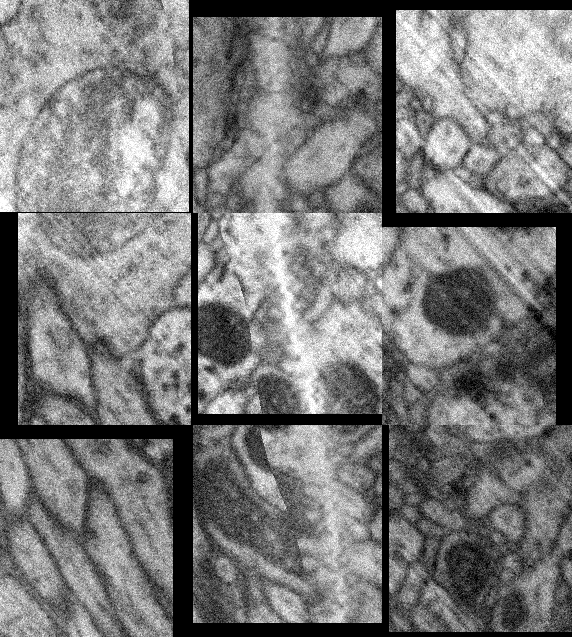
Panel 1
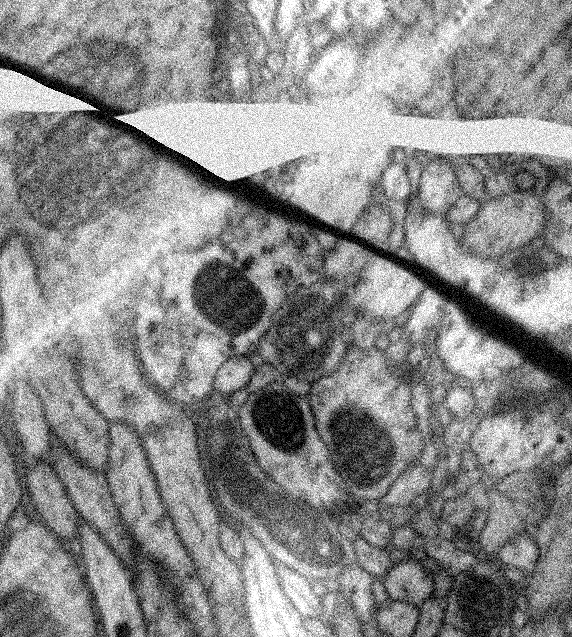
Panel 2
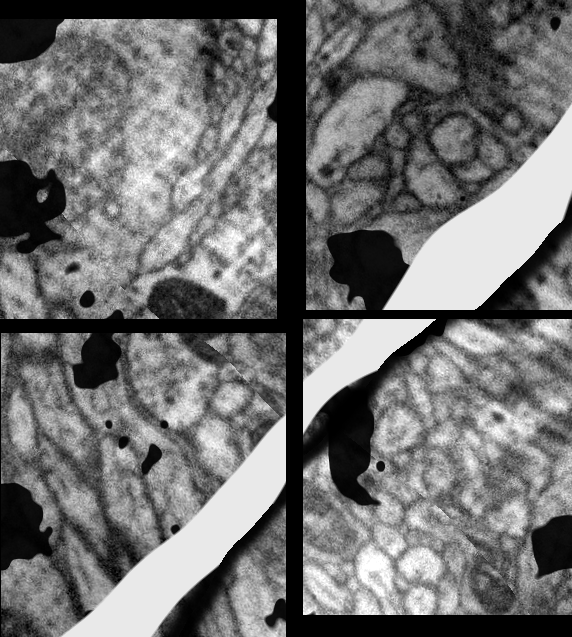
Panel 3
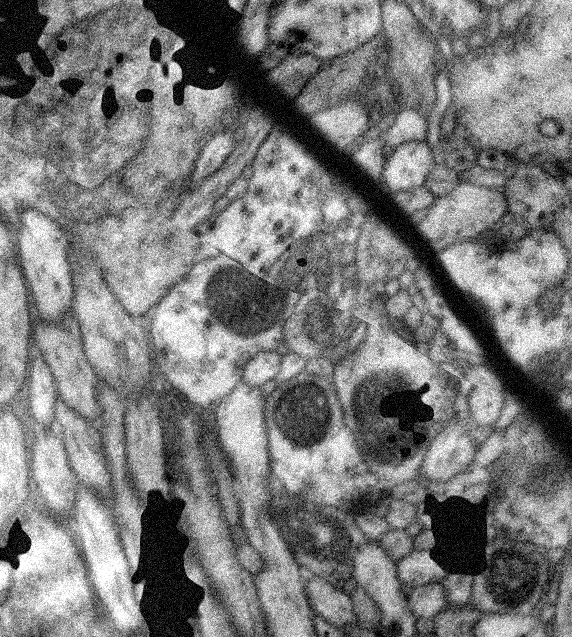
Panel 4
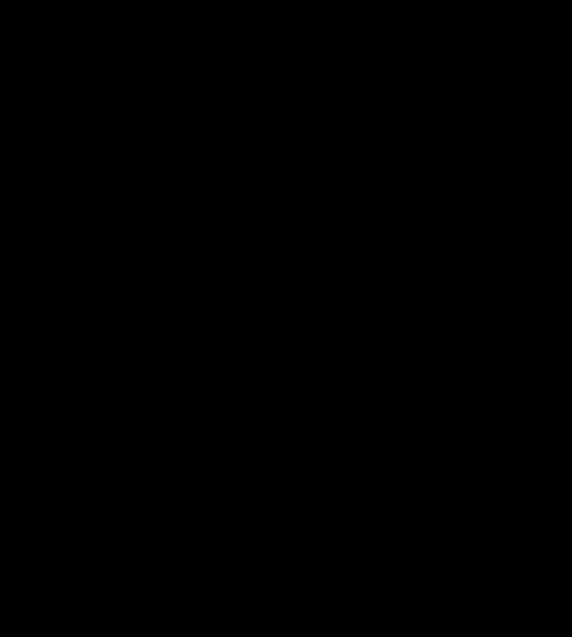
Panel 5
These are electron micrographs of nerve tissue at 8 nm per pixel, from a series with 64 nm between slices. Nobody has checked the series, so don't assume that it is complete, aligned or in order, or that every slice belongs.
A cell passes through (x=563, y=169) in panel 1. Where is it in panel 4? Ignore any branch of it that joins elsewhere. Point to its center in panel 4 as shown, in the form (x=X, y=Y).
(x=469, y=211)

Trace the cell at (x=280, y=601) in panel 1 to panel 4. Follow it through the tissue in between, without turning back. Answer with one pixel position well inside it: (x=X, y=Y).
(x=328, y=601)

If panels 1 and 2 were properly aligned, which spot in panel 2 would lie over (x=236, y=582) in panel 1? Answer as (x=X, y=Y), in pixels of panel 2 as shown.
(x=241, y=554)

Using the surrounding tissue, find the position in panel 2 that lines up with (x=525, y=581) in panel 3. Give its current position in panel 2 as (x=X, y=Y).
(x=533, y=614)

